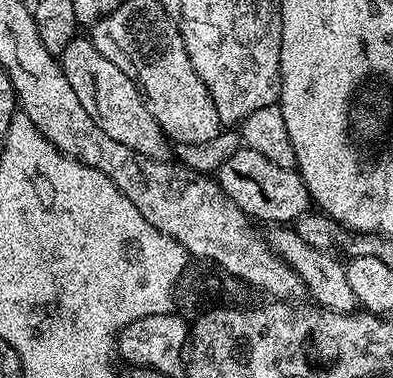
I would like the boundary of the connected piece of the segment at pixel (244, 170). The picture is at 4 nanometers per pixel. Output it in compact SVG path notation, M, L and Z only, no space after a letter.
M245 146L238 148L236 154L232 154L232 158L218 168L216 183L229 200L240 206L245 216L255 221L267 220L270 226L286 226L297 222L312 208L310 191L294 168L276 166L276 162L268 162L264 154L256 154L256 150Z

